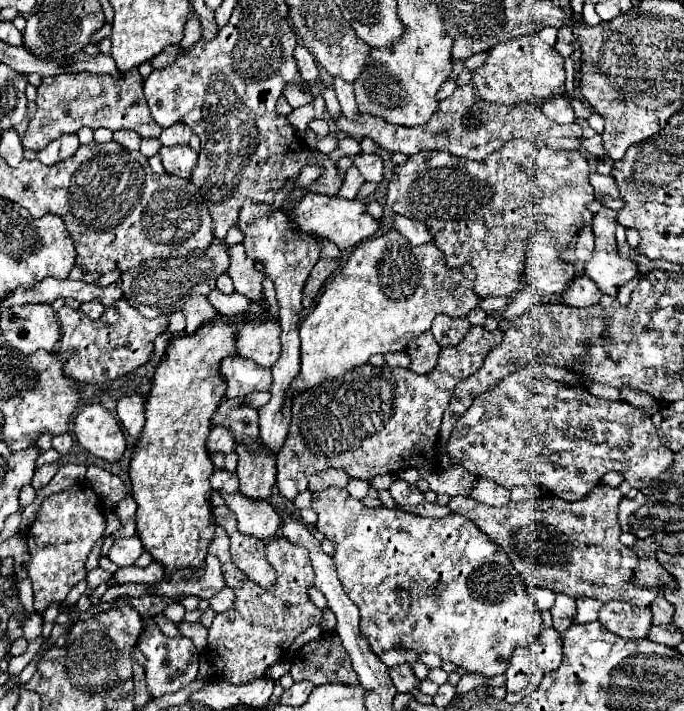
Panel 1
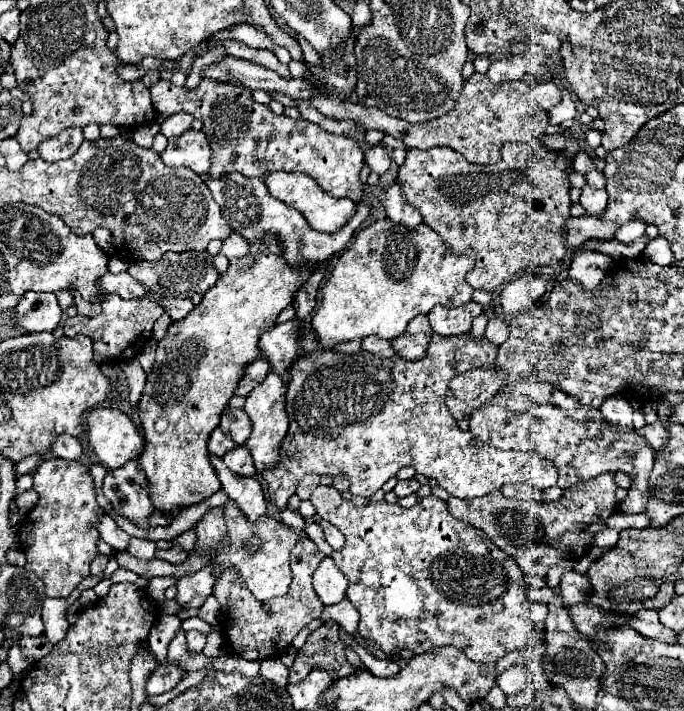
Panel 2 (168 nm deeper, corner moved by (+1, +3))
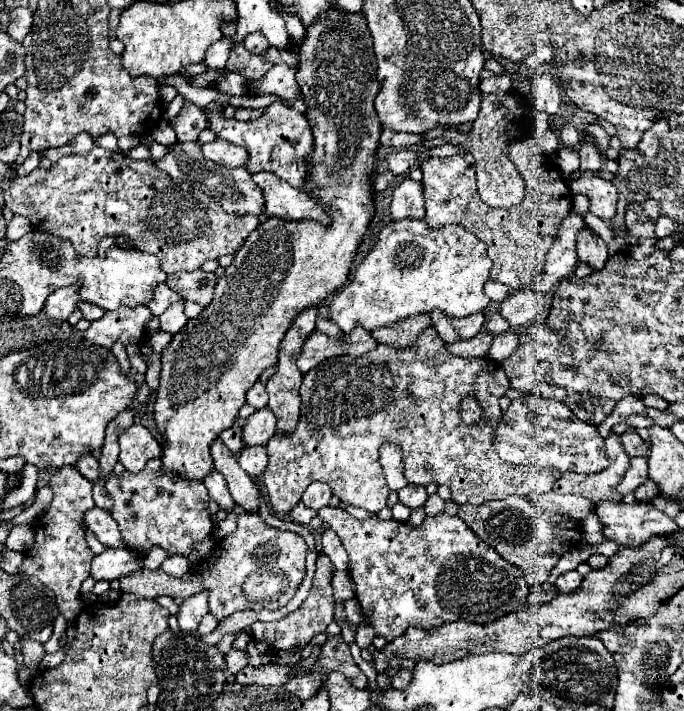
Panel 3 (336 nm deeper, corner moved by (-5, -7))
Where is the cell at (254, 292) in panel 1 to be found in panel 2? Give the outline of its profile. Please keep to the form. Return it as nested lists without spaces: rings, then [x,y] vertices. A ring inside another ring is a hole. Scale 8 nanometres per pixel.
[[[230,234],[223,241],[220,254],[224,254],[228,260],[232,260],[232,258],[244,258],[248,254],[248,242],[242,236],[238,236],[238,234]]]

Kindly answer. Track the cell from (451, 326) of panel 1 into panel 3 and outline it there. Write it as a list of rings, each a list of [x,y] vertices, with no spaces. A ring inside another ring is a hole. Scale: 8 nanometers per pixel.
[[[430,312],[430,318],[432,318],[432,326],[436,328],[438,336],[444,342],[456,342],[462,338],[472,338],[482,330],[482,324],[484,324],[482,312],[470,314],[466,318],[450,318],[442,312]]]

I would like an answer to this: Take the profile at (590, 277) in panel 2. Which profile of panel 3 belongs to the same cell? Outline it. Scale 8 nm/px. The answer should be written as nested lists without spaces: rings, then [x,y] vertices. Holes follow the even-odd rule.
[[[584,228],[576,236],[576,252],[578,260],[594,266],[596,270],[604,268],[608,260],[608,248],[602,238],[598,238],[590,228]]]

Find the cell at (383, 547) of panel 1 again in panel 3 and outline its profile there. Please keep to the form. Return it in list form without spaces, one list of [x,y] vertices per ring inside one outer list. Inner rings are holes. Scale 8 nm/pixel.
[[[330,506],[318,510],[318,516],[338,534],[342,546],[346,548],[350,556],[348,574],[354,582],[356,598],[362,606],[364,616],[374,626],[376,636],[386,638],[386,642],[400,638],[408,626],[432,628],[456,620],[486,624],[526,604],[528,582],[524,580],[524,572],[520,572],[520,568],[500,558],[498,552],[494,552],[494,548],[490,548],[478,536],[474,536],[458,516],[448,514],[440,514],[434,518],[426,516],[422,526],[418,528],[410,526],[408,522],[396,522],[396,520],[388,522],[378,518],[356,520],[346,510]]]

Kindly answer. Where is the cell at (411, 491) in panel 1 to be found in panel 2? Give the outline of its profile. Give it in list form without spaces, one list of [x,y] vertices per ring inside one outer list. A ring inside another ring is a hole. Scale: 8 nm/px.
[[[410,478],[410,480],[398,480],[398,484],[396,484],[396,488],[394,488],[394,494],[396,494],[398,498],[404,498],[404,496],[414,494],[418,488],[420,488],[420,482],[414,480],[414,478]]]

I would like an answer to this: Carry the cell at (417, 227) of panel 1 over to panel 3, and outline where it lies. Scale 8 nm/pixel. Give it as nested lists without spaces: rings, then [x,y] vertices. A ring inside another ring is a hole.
[[[406,178],[392,194],[390,214],[394,220],[402,218],[424,218],[424,196],[422,184]]]

